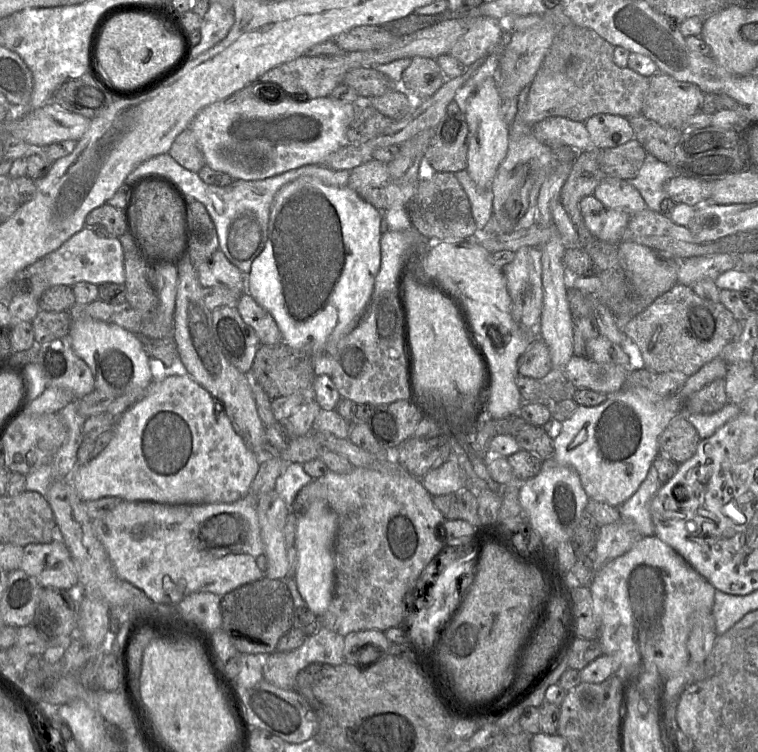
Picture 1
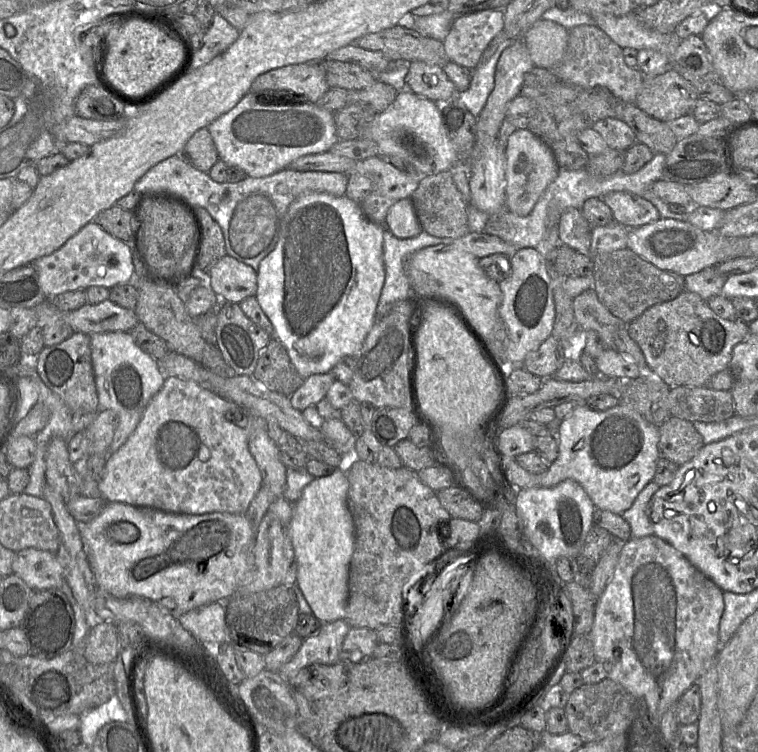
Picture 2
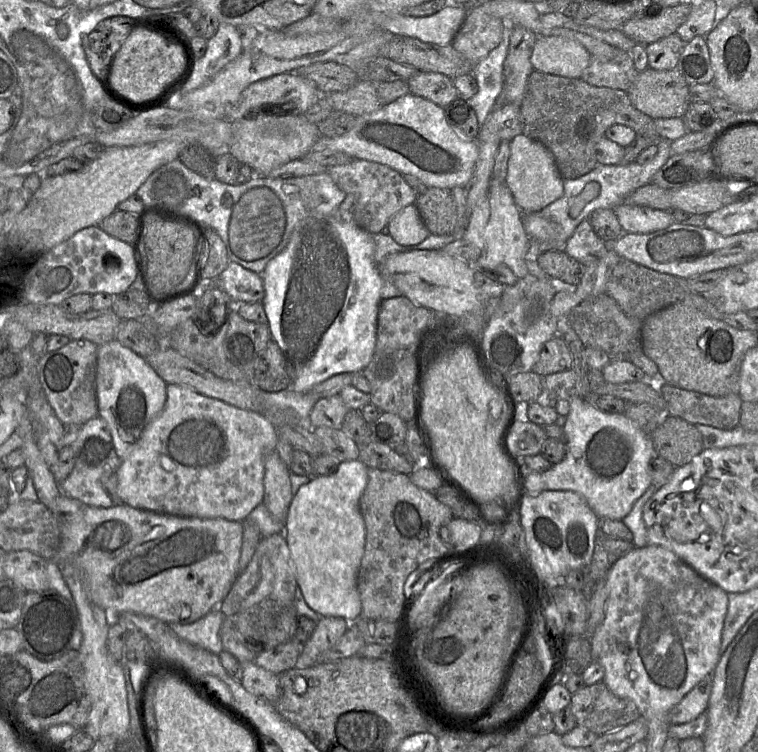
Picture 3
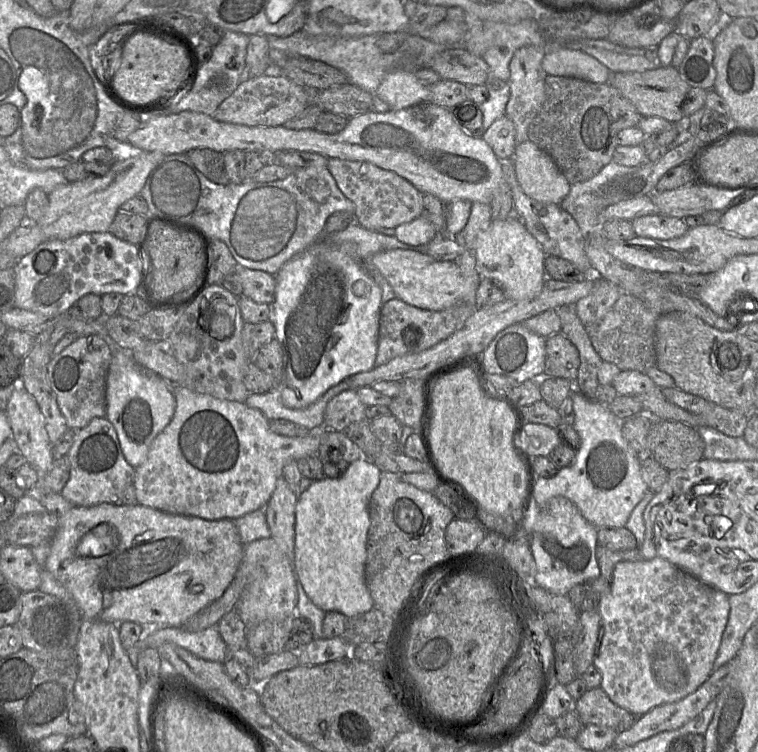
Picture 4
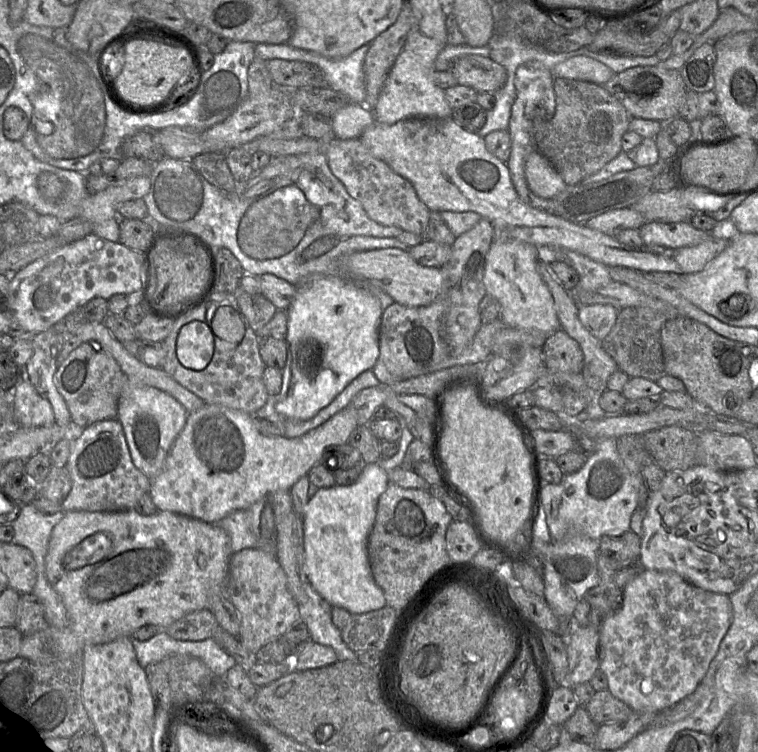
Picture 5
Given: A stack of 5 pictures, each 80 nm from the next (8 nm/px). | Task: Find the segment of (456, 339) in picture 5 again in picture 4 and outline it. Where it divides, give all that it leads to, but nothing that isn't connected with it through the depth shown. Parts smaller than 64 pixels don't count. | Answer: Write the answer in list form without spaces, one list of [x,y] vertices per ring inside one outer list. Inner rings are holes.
[[[479,202],[471,203],[467,224],[453,239],[463,248],[457,263],[463,279],[463,299],[457,305],[446,310],[433,311],[420,309],[394,298],[384,303],[381,308],[378,336],[378,350],[375,366],[388,363],[395,357],[410,353],[422,353],[437,343],[451,336],[469,318],[477,308],[476,292],[481,276],[477,270],[474,246],[477,235],[487,229],[491,223],[491,205]]]

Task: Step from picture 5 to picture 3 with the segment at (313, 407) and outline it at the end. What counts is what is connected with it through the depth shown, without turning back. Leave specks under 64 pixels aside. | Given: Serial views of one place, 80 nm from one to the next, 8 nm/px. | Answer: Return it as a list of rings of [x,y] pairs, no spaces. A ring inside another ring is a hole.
[[[337,214],[304,218],[295,226],[285,248],[267,263],[264,271],[261,273],[261,277],[265,291],[261,303],[268,319],[272,340],[277,342],[285,358],[291,390],[297,393],[307,393],[313,386],[336,374],[361,373],[369,364],[374,355],[377,342],[377,322],[383,279],[374,259],[372,234],[360,227],[354,219],[343,219]]]

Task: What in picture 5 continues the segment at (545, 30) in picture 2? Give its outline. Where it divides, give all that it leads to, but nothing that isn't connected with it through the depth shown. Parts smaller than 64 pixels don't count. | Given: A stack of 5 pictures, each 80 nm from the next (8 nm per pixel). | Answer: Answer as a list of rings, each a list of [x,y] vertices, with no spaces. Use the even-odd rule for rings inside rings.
[[[574,56],[558,63],[552,69],[553,78],[565,78],[604,85],[613,72],[603,63],[586,56]]]

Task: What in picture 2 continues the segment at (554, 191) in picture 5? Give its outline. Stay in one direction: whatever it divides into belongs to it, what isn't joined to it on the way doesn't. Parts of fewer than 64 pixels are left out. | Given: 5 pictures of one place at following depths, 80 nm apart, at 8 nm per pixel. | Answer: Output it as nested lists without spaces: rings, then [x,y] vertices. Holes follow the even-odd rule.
[[[528,129],[516,130],[508,139],[506,152],[505,209],[514,215],[528,215],[551,182],[558,175],[559,167],[551,148]]]

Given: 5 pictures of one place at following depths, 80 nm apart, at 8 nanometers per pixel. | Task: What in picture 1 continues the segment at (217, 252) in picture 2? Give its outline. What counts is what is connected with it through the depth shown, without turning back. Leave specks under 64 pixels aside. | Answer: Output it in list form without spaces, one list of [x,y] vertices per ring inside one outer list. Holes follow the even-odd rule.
[[[188,197],[188,225],[190,230],[189,255],[197,267],[207,261],[219,249],[219,240],[215,225],[205,206]]]

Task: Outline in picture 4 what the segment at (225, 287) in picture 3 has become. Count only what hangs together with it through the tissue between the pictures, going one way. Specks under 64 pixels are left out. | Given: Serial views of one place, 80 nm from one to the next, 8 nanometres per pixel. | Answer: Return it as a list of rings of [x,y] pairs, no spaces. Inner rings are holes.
[[[237,265],[235,276],[239,279],[242,294],[257,303],[272,304],[275,298],[275,276],[261,270],[251,270]]]

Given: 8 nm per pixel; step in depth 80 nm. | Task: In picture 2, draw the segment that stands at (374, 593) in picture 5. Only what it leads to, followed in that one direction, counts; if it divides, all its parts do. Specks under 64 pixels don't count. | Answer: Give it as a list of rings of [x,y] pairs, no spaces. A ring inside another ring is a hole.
[[[334,469],[328,476],[315,478],[293,504],[288,526],[297,563],[296,585],[312,615],[325,623],[345,618],[349,564],[355,546],[355,528],[347,506],[348,488],[347,475],[342,469]]]

